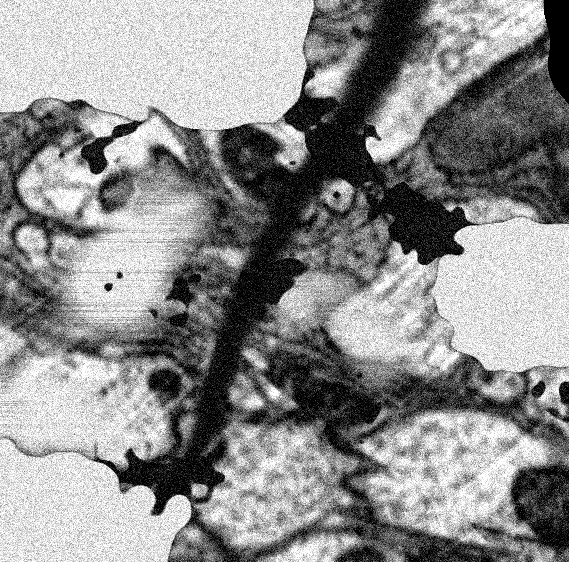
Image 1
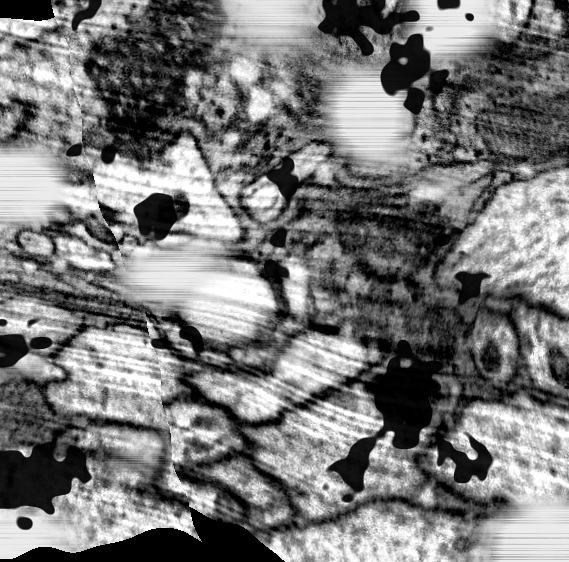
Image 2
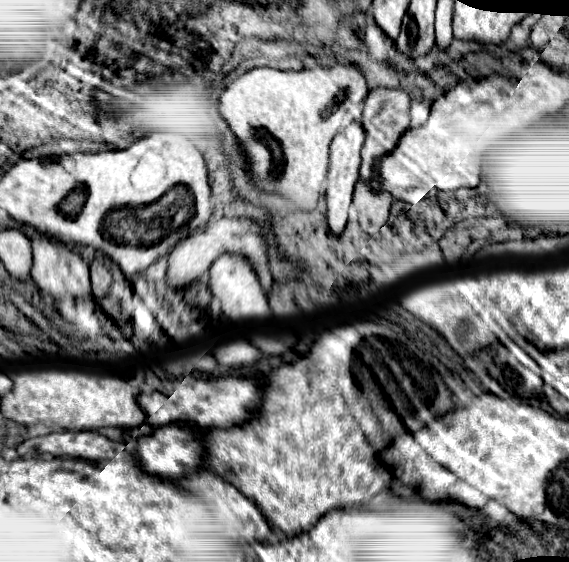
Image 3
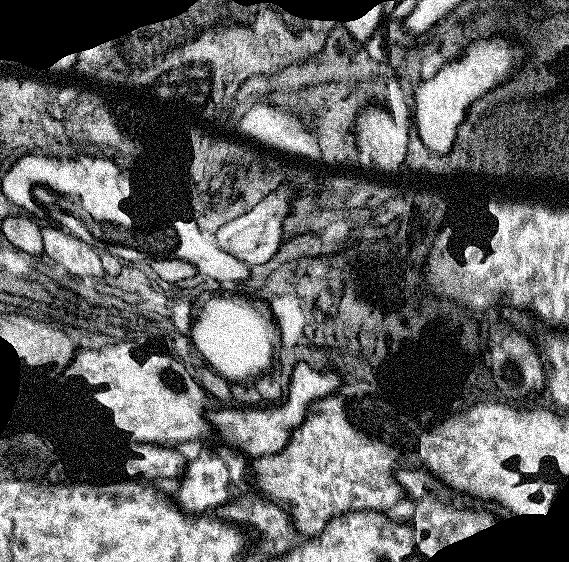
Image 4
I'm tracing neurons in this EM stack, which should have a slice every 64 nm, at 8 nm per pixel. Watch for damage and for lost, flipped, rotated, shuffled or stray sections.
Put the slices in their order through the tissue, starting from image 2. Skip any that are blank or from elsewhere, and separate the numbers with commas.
2, 4, 3, 1

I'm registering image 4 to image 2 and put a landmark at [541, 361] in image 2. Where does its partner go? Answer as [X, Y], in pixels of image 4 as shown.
[567, 375]

